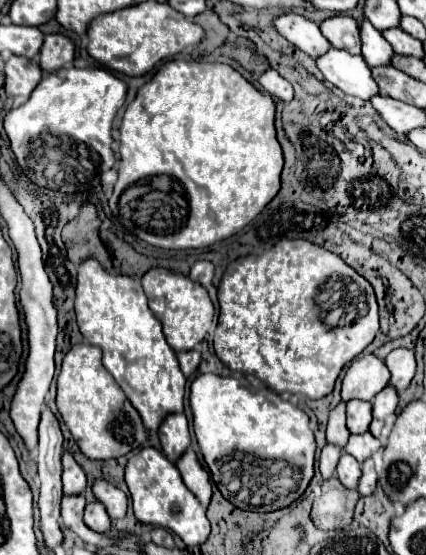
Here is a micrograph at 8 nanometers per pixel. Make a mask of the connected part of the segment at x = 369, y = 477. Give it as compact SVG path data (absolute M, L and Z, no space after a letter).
M365 459L365 463L363 463L363 475L361 475L357 491L361 495L373 495L375 487L377 487L377 471L373 467L373 459Z

